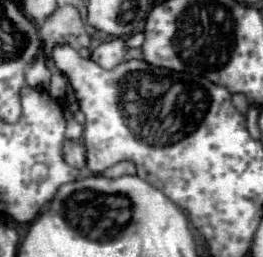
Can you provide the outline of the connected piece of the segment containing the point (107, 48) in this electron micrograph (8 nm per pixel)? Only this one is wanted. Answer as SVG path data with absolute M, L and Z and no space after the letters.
M113 39L109 43L101 43L97 49L93 49L91 59L95 63L99 63L103 69L113 69L125 61L125 55L127 55L125 39Z

